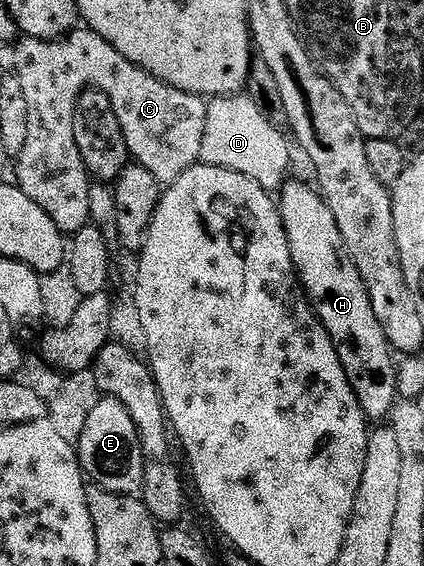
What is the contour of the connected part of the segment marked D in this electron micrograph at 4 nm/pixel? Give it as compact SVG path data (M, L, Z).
M249 94L219 95L211 98L206 108L201 162L207 167L223 167L229 171L244 173L244 177L256 181L256 185L264 190L277 192L287 182L286 170L290 167L291 140L282 129L279 124L270 122L270 118Z

